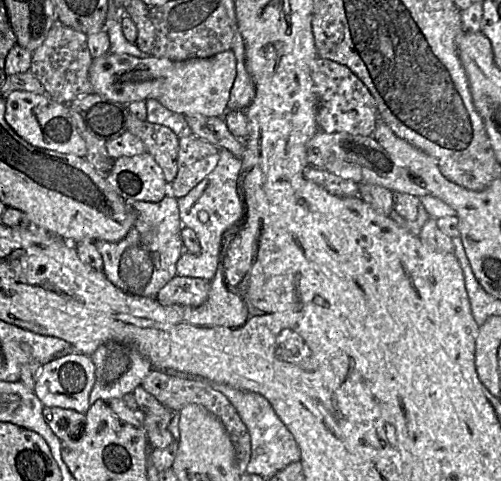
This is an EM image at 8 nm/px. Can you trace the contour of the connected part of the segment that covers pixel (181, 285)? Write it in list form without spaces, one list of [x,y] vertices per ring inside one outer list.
[[[176,275],[159,290],[156,299],[163,305],[198,307],[206,302],[209,291],[210,281]]]

